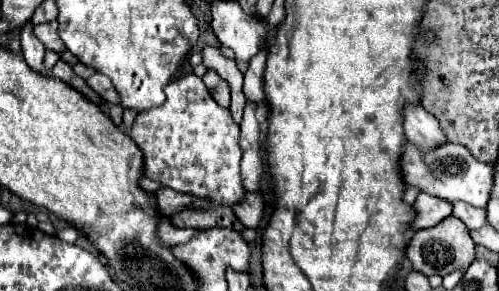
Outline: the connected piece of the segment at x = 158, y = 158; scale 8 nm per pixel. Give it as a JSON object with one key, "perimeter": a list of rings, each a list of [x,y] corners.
{"perimeter":[[[195,74],[173,80],[165,88],[165,94],[167,94],[165,104],[159,108],[137,114],[135,124],[129,132],[129,136],[137,142],[137,146],[145,154],[145,176],[151,180],[157,180],[163,186],[173,188],[177,192],[207,198],[211,206],[235,206],[235,204],[239,204],[245,190],[241,186],[241,176],[239,176],[239,160],[241,160],[239,126],[231,120],[231,112],[221,108],[209,96],[209,90],[205,88],[203,80]]]}

